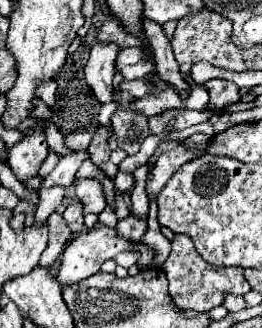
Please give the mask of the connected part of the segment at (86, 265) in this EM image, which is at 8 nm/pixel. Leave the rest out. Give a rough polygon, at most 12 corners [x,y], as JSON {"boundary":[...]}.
{"boundary":[[97,223],[65,249],[57,281],[95,275],[121,251],[137,251],[139,269],[157,267],[145,243]]}

